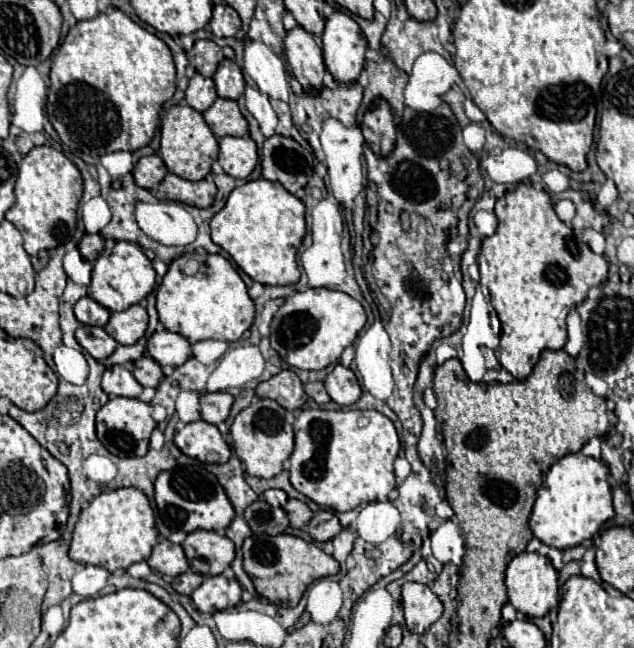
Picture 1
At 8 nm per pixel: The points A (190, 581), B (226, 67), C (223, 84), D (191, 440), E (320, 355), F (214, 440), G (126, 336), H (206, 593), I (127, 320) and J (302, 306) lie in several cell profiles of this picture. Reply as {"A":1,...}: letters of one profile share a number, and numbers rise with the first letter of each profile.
{"A":1,"B":2,"C":2,"D":3,"E":4,"F":3,"G":5,"H":6,"I":5,"J":4}

